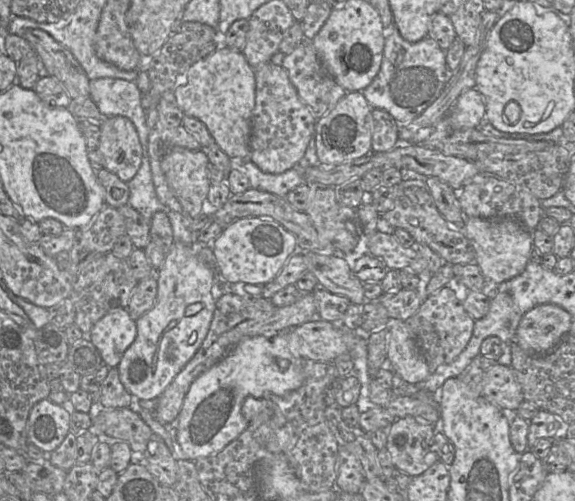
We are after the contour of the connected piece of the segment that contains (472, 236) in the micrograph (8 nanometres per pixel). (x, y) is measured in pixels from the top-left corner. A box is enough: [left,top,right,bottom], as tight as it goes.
[464,217,533,284]

